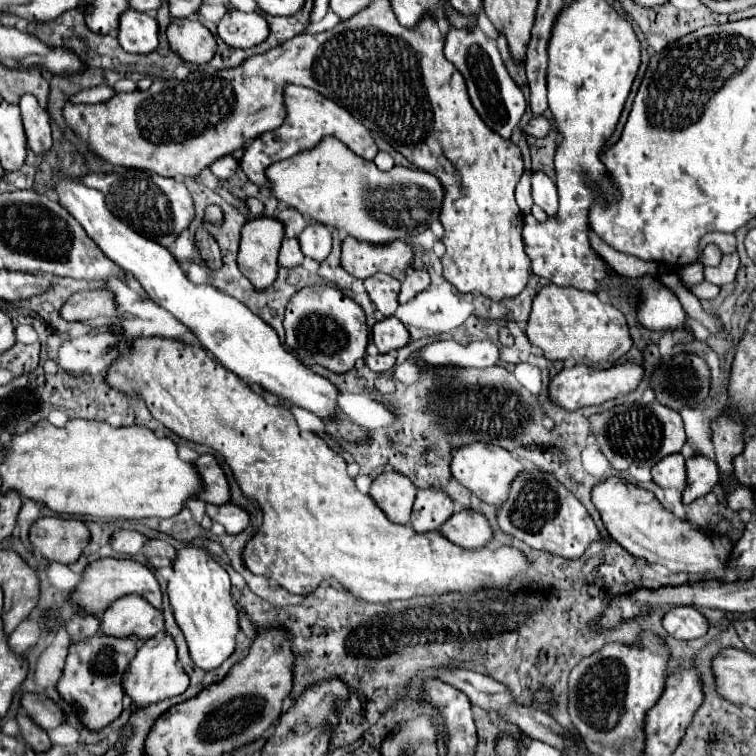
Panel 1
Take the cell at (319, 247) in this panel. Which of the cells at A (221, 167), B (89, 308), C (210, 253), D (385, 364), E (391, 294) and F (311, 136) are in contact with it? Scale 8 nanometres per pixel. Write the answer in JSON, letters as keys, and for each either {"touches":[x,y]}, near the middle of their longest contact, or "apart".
{"A":"apart","B":"apart","C":"apart","D":"apart","E":"apart","F":"apart"}

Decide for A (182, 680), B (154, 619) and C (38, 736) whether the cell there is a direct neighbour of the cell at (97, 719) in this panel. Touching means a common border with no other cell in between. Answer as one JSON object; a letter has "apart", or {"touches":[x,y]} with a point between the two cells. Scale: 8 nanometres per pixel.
{"A":{"touches":[127,668]},"B":{"touches":[121,636]},"C":"apart"}

